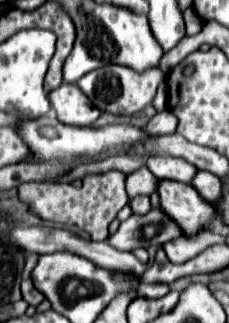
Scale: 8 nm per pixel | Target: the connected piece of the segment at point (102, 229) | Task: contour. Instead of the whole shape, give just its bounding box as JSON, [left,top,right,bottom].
[18,172,128,242]

